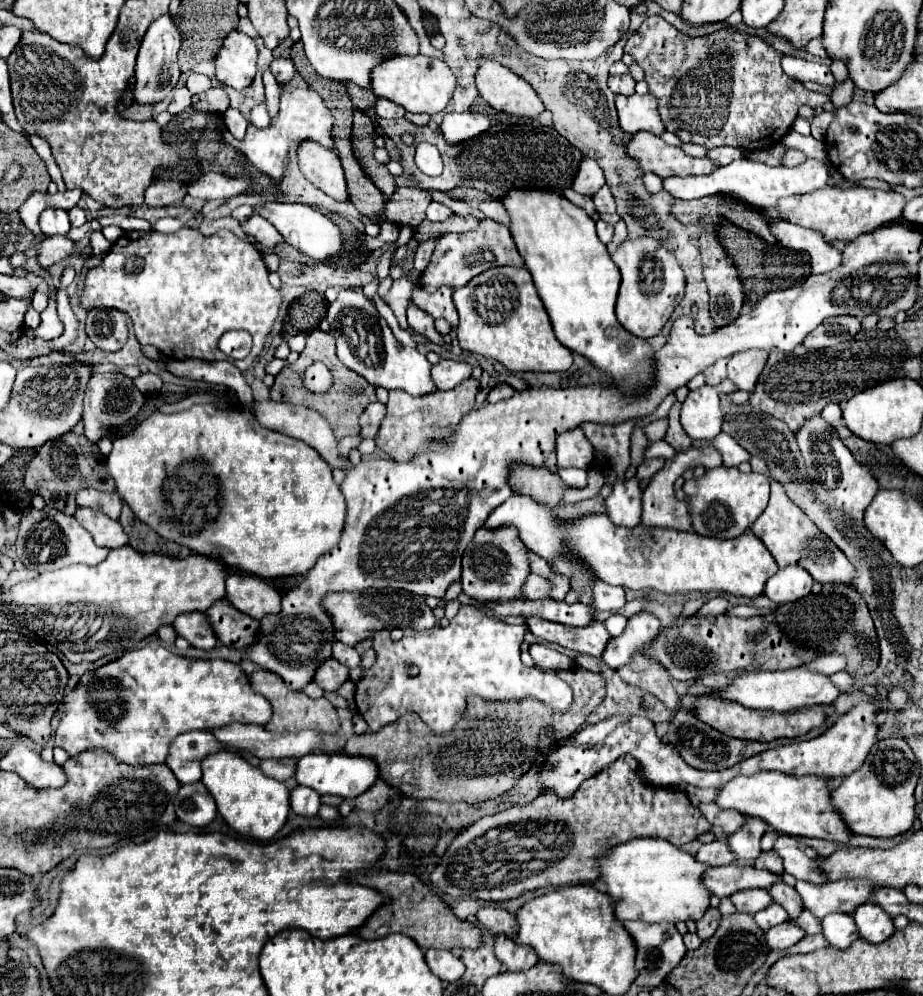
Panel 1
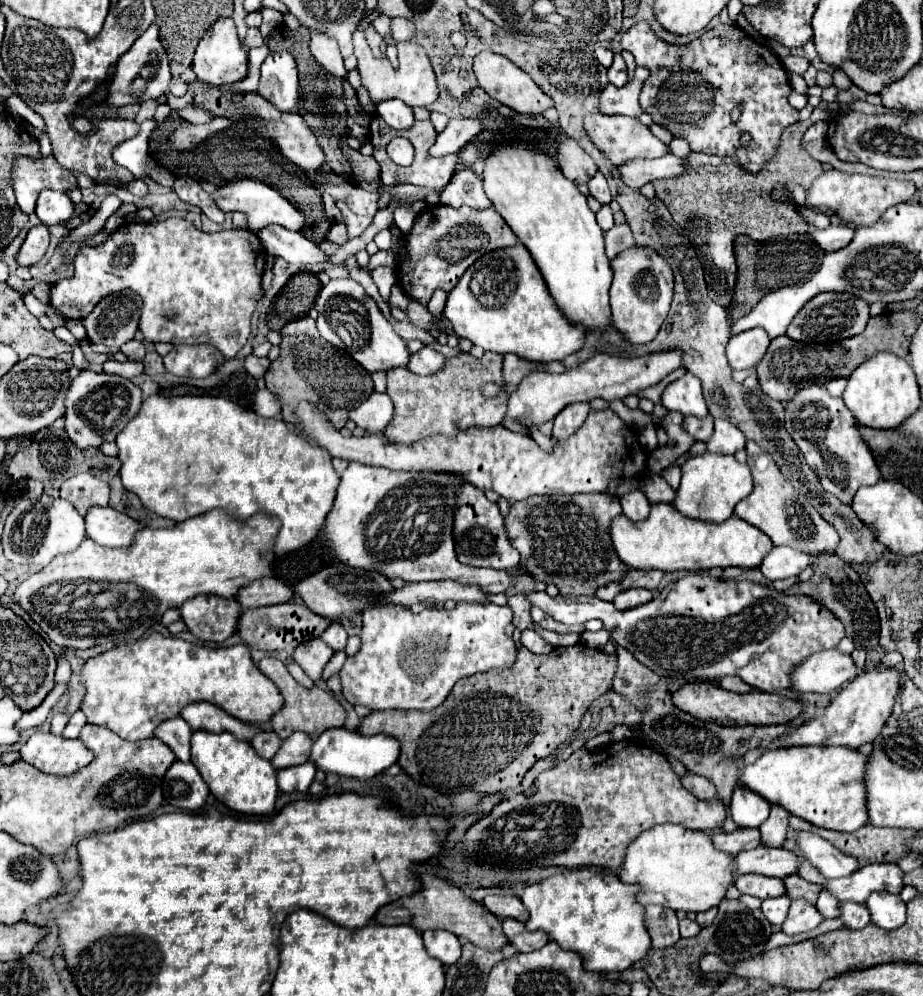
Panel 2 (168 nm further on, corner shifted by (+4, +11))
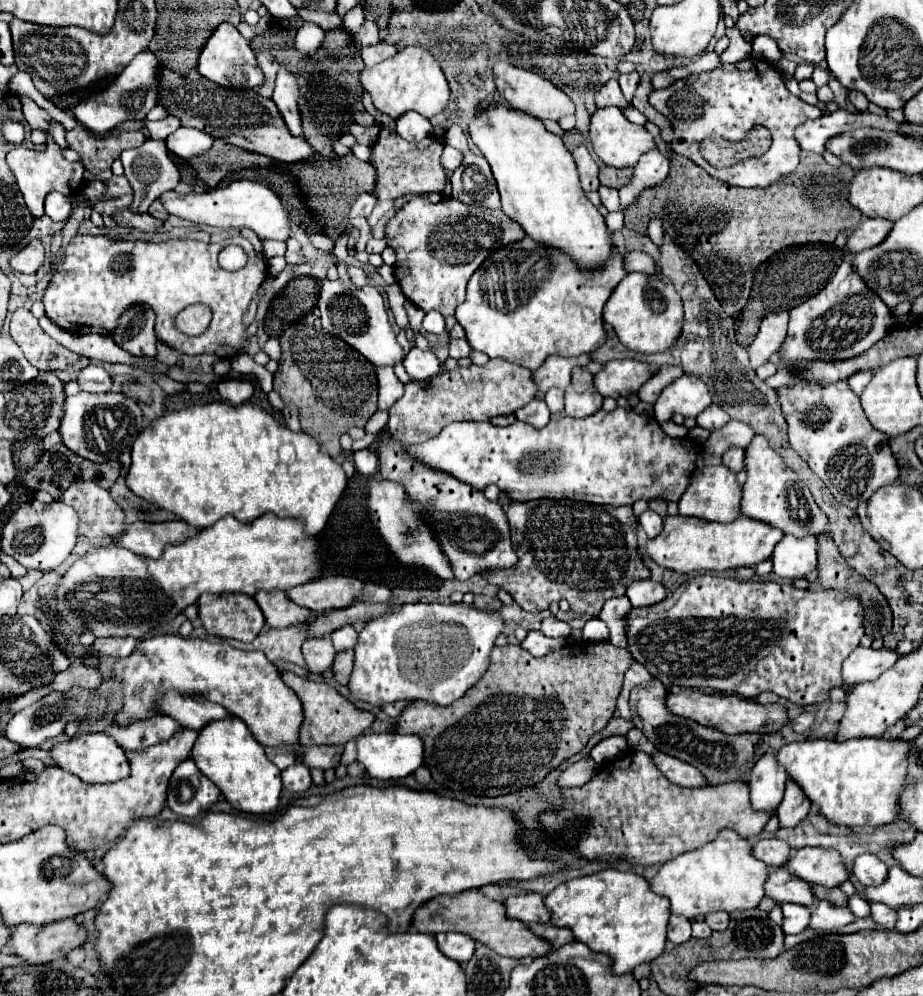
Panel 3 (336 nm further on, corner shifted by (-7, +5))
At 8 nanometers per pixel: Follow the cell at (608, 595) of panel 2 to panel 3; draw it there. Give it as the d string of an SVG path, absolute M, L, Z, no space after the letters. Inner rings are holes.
M619 596L619 598L607 600L599 614L599 618L603 622L607 622L607 626L611 630L609 642L617 648L627 648L627 638L623 634L623 614L627 614L627 610L631 610L629 600L625 596Z

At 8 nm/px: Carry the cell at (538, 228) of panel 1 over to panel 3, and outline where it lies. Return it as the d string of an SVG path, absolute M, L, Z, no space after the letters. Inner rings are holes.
M501 104L489 106L485 116L481 116L479 122L473 122L469 126L469 134L493 170L493 176L495 176L495 182L497 182L497 188L501 194L501 202L503 202L503 212L511 220L515 220L525 230L527 236L535 238L535 242L557 248L563 254L567 254L583 274L601 270L605 266L607 258L611 256L611 248L613 248L609 232L607 232L607 224L605 224L605 218L601 216L601 212L587 200L587 196L579 184L575 160L565 150L563 140L559 136L547 132L545 126L541 124L541 120L537 120L525 112L511 110Z

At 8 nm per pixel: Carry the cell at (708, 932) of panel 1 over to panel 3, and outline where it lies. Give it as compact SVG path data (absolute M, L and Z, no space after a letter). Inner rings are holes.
M715 912L705 916L705 922L709 924L711 930L725 930L729 924L729 914L727 912Z

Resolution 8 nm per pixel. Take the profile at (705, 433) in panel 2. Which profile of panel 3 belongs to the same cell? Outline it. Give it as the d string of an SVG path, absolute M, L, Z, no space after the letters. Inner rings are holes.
M711 404L703 414L697 416L697 426L711 430L711 432L723 428L727 422L729 422L729 416L723 410L719 410L719 406L715 406L715 404Z

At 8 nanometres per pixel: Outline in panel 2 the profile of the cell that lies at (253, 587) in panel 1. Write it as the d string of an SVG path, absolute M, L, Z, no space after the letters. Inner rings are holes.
M258 578L246 588L240 588L236 594L236 600L244 610L260 608L260 606L272 606L272 604L284 604L294 598L292 588L282 584L276 578Z

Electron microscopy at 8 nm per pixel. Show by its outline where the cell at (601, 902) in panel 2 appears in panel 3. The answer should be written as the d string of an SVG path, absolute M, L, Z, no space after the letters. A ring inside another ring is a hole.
M613 868L591 876L573 878L559 884L545 896L545 906L551 910L551 924L571 928L577 942L587 944L593 952L607 954L613 964L613 974L629 974L639 964L655 960L665 948L669 902L649 890L647 880L633 872Z

